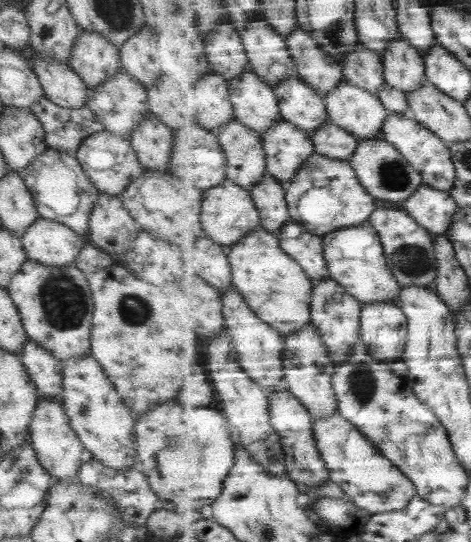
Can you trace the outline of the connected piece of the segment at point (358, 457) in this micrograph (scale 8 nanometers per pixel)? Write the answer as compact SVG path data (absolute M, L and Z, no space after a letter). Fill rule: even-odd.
M339 411L333 416L326 416L316 420L314 431L317 438L317 445L322 452L327 466L332 471L332 481L340 484L348 500L353 501L359 507L369 509L374 515L379 513L403 510L407 508L413 498L418 495L418 488L412 478L406 476L399 466L380 450L376 443L361 433L360 427L348 418L345 418Z

